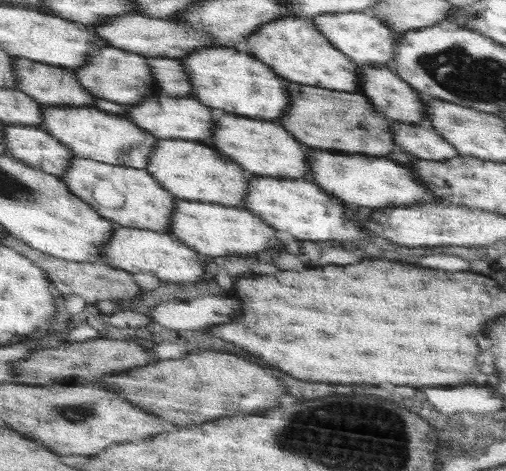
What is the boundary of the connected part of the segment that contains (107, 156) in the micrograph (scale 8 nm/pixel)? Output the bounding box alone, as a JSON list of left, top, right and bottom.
[42,106,161,169]

